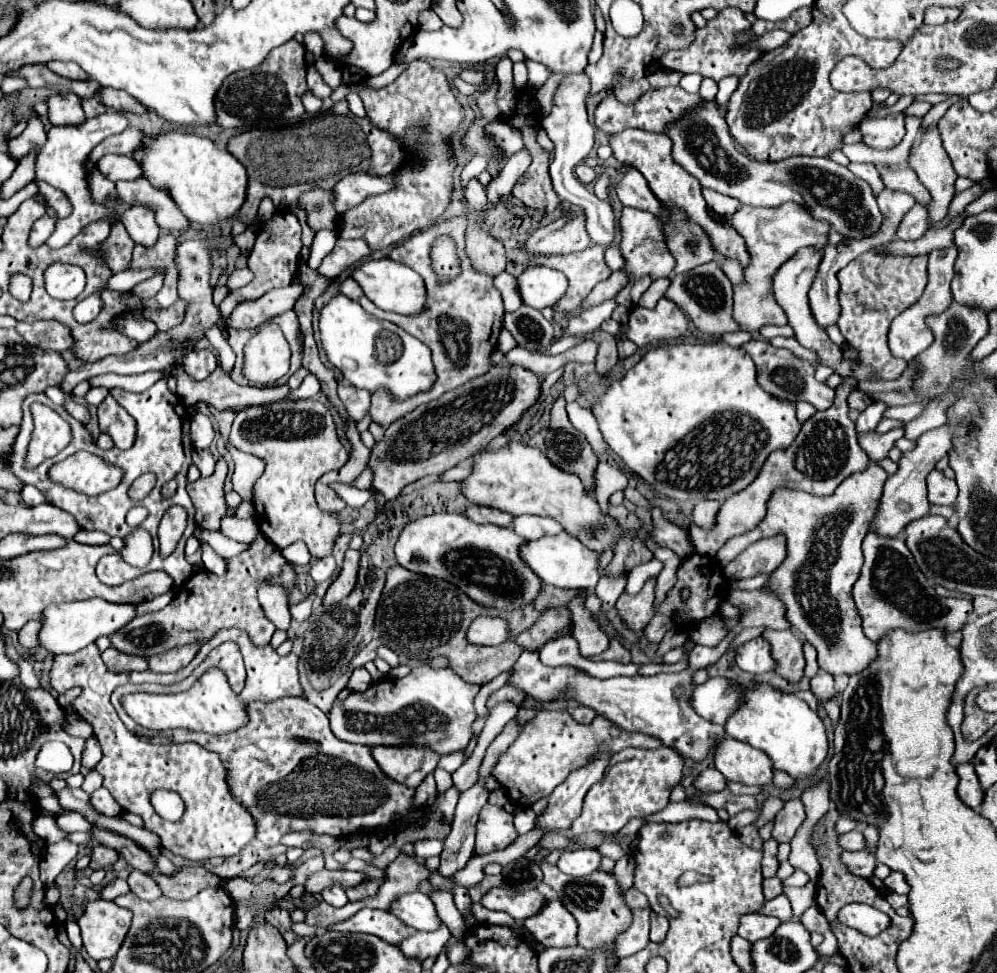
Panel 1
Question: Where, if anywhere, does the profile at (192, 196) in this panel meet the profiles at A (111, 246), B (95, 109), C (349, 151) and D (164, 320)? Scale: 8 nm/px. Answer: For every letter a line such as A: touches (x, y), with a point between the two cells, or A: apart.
A: apart
B: apart
C: touches (247, 174)
D: apart

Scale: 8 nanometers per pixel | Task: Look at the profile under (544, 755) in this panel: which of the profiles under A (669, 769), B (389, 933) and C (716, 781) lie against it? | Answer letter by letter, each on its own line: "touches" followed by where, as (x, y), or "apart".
A: touches (645, 748)
B: apart
C: apart

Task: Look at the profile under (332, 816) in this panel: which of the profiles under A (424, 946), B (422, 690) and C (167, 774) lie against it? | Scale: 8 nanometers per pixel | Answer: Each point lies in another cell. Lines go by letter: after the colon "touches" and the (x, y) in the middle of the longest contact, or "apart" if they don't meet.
A: apart
B: touches (341, 738)
C: touches (225, 778)

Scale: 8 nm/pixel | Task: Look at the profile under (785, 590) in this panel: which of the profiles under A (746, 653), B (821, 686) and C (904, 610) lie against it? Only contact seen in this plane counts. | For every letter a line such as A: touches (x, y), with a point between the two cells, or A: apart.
A: apart
B: touches (827, 671)
C: touches (852, 591)

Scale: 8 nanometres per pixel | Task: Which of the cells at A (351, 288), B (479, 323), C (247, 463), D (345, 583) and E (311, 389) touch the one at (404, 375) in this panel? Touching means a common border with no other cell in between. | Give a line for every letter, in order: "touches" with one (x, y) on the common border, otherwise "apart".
A: touches (348, 297)
B: touches (415, 338)
C: apart
D: apart
E: apart

